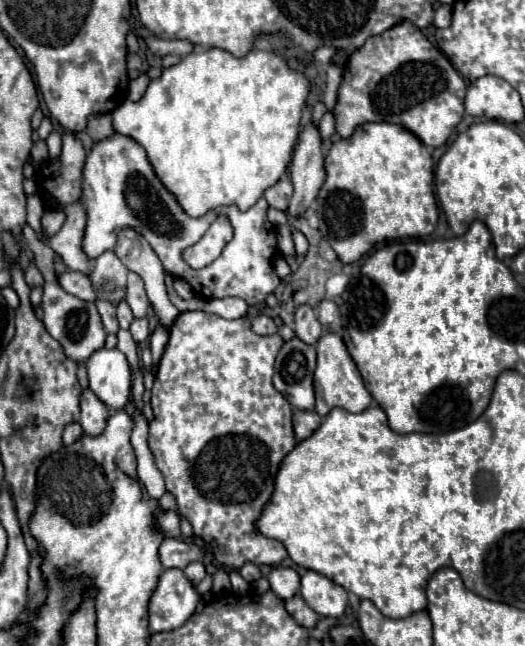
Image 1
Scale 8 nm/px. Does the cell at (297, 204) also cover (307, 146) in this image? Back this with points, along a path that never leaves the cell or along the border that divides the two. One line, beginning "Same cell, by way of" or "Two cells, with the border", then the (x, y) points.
Same cell, by way of (300, 180)

